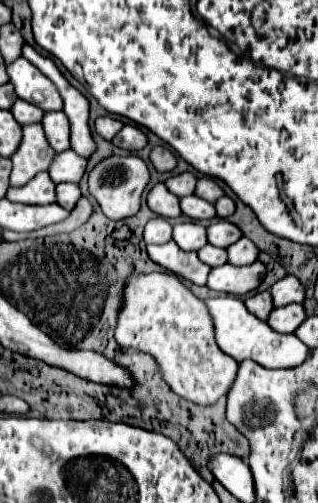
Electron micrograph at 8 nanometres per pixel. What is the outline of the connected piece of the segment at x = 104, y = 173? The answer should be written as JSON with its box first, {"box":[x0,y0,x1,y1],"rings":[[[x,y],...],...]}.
{"box":[88,154,150,220],"rings":[[[134,154],[104,158],[88,172],[90,194],[96,198],[102,212],[110,220],[122,220],[140,210],[140,196],[142,196],[142,190],[146,188],[148,180],[150,180],[150,172],[148,172],[146,162]]]}

